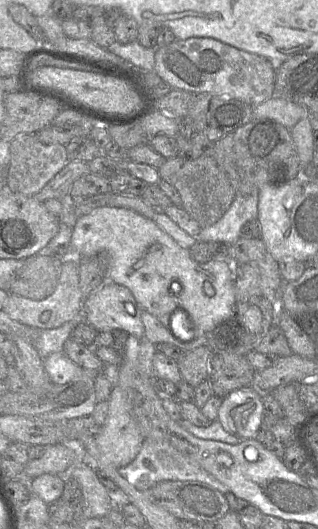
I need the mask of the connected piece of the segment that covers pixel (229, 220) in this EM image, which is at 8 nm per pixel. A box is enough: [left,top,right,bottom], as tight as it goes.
[196,194,258,245]

